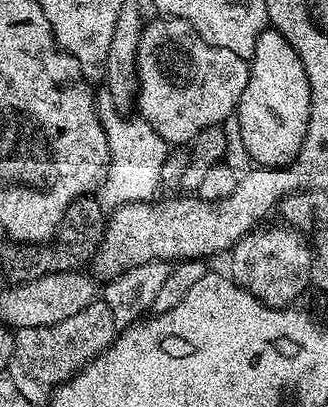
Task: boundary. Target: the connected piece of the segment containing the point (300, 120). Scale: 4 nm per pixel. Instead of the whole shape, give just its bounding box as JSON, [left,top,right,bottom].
[236,30,310,169]

